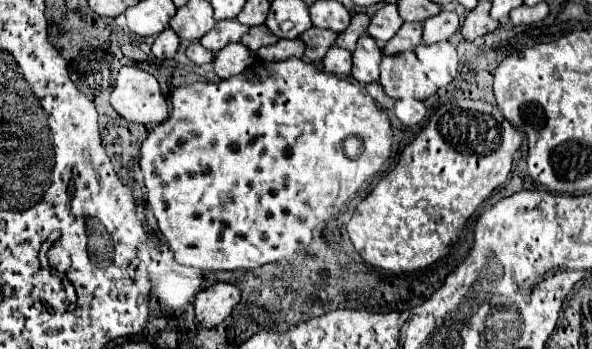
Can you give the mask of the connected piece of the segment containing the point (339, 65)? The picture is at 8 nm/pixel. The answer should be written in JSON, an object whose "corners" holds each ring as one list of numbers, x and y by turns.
{"corners":[[332,47,332,51,328,51,328,55,322,59,322,65,324,65,324,71,346,77,350,75,350,69,352,69,352,53,340,47]]}

